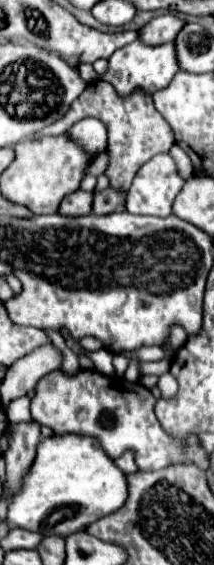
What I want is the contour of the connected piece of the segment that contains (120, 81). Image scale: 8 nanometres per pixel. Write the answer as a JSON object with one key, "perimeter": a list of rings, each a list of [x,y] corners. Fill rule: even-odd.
{"perimeter":[[[133,41],[131,45],[125,45],[125,47],[117,49],[117,53],[113,53],[113,57],[109,57],[109,67],[107,67],[105,75],[95,73],[95,69],[91,65],[81,65],[79,67],[79,73],[81,73],[85,83],[87,81],[103,81],[103,79],[107,79],[115,87],[119,97],[129,97],[137,89],[151,95],[151,93],[167,87],[177,71],[179,71],[179,65],[177,65],[177,59],[175,59],[173,43],[147,47],[141,41]]]}

